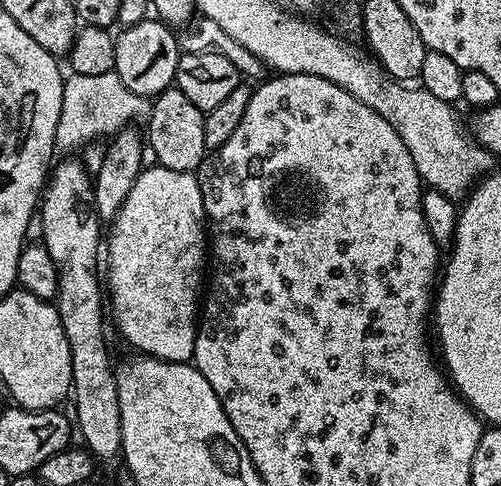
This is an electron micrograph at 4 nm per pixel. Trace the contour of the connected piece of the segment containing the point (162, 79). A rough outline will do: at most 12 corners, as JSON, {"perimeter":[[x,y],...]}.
{"perimeter":[[159,19],[114,37],[114,71],[134,95],[173,88],[182,52]]}

